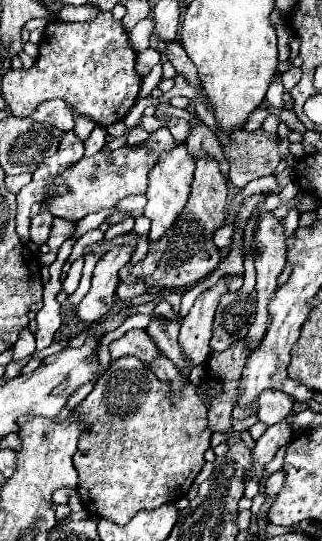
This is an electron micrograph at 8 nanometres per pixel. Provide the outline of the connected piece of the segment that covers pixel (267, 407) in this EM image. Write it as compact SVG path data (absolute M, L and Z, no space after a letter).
M267 389L259 395L259 421L265 425L275 425L289 417L293 411L293 397L283 391Z

